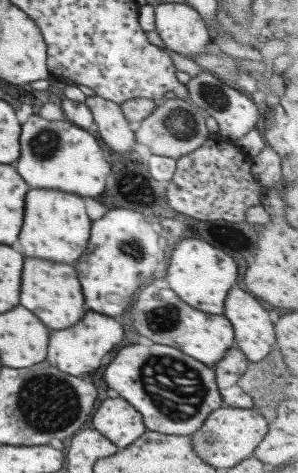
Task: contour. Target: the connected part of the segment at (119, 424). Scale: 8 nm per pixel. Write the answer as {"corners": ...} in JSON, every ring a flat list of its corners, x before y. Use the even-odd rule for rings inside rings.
{"corners":[[110,398,101,401,93,416,91,426,115,446,127,446,139,438,146,430,139,412,135,412,123,398]]}

